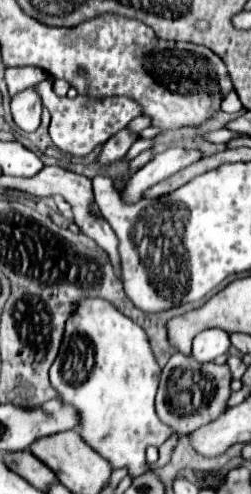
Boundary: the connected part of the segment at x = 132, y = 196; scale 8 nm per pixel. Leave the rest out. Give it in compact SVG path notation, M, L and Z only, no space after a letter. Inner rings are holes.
M169 147L165 151L159 151L143 169L139 169L135 175L131 175L121 199L127 203L139 201L145 189L149 189L157 181L163 181L165 177L189 167L191 163L199 161L201 157L203 157L203 153L199 149Z

